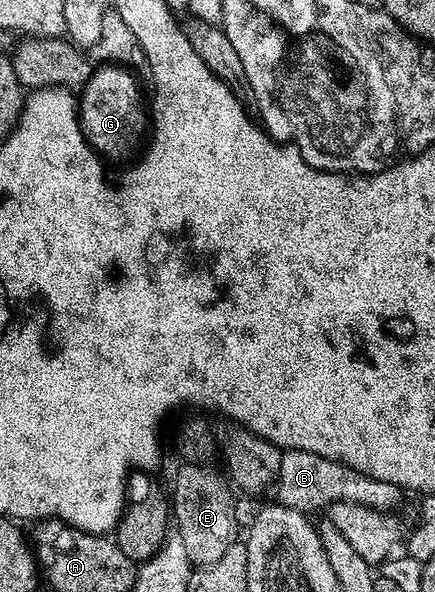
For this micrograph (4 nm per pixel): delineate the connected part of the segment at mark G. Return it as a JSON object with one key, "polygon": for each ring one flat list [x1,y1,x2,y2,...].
{"polygon":[[105,63,93,69,91,77,80,91,78,109,82,133,91,148,103,157,122,158,128,155,133,141,144,126,140,90,133,76,122,65]]}

